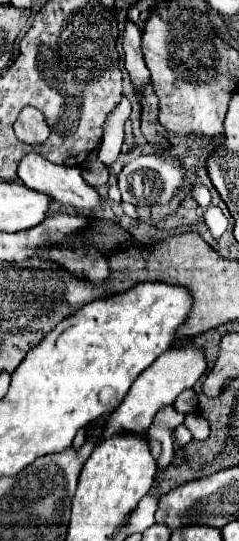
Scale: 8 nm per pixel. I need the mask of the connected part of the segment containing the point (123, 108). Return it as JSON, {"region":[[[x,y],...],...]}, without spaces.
{"region":[[[123,96],[121,102],[107,116],[103,126],[103,144],[99,148],[99,160],[105,166],[111,166],[121,154],[121,146],[125,142],[125,122],[131,116],[131,98]]]}

